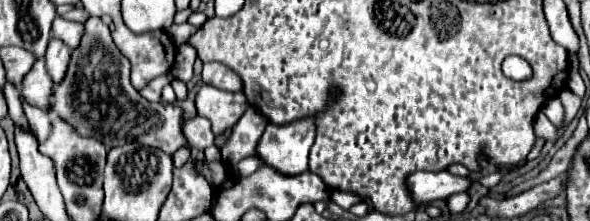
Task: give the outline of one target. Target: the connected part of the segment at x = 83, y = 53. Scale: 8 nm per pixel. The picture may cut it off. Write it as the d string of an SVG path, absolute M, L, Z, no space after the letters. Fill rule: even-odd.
M89 16L83 26L85 32L81 42L71 52L63 82L55 84L47 112L55 112L59 118L63 118L63 122L73 126L79 136L95 138L107 148L139 142L173 154L177 148L185 146L187 142L181 134L181 108L175 104L165 106L161 102L149 102L131 86L131 66L111 40L109 28L101 22L101 18Z

